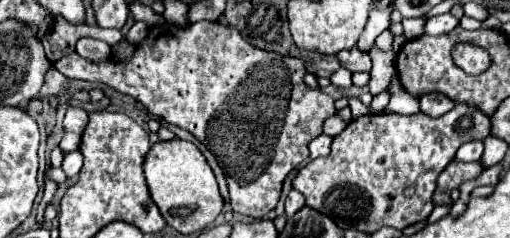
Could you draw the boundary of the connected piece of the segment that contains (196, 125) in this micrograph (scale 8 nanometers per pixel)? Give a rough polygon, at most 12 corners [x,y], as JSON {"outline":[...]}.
{"outline":[[168,22],[54,68],[194,134],[264,218],[336,114],[306,64]]}

